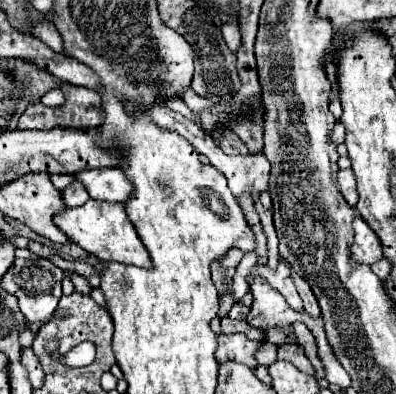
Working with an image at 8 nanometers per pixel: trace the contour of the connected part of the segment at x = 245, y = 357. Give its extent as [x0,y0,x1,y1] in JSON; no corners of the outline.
[210,318,262,370]

